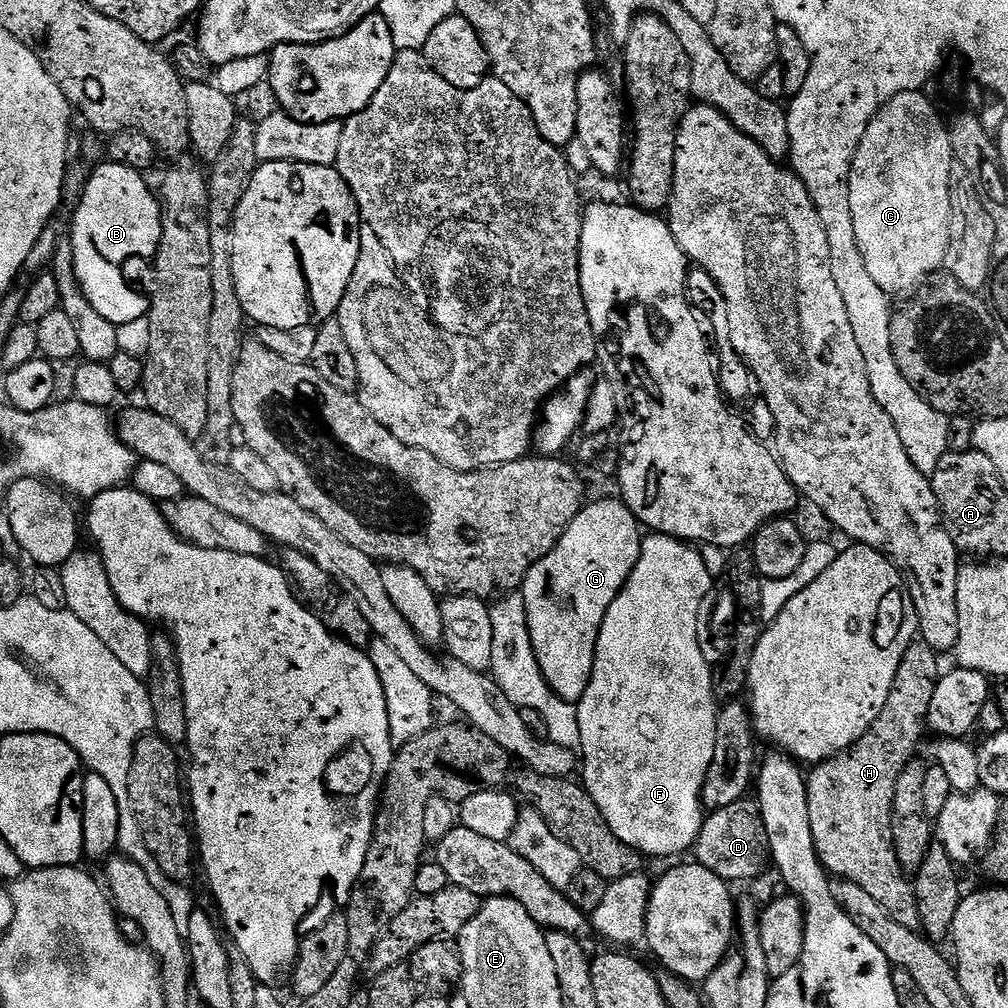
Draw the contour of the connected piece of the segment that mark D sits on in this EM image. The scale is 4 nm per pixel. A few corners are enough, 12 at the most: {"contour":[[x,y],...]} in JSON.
{"contour":[[745,798],[708,812],[695,863],[729,882],[769,867],[766,822]]}

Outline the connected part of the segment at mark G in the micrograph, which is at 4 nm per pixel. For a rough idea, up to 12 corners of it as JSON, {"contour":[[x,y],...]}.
{"contour":[[623,499],[585,503],[526,574],[534,658],[577,705],[640,557]]}

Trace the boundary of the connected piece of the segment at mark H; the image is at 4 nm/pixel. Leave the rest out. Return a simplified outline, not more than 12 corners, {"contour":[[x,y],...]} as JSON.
{"contour":[[906,650],[882,714],[807,773],[822,866],[920,928],[892,837],[941,657]]}

